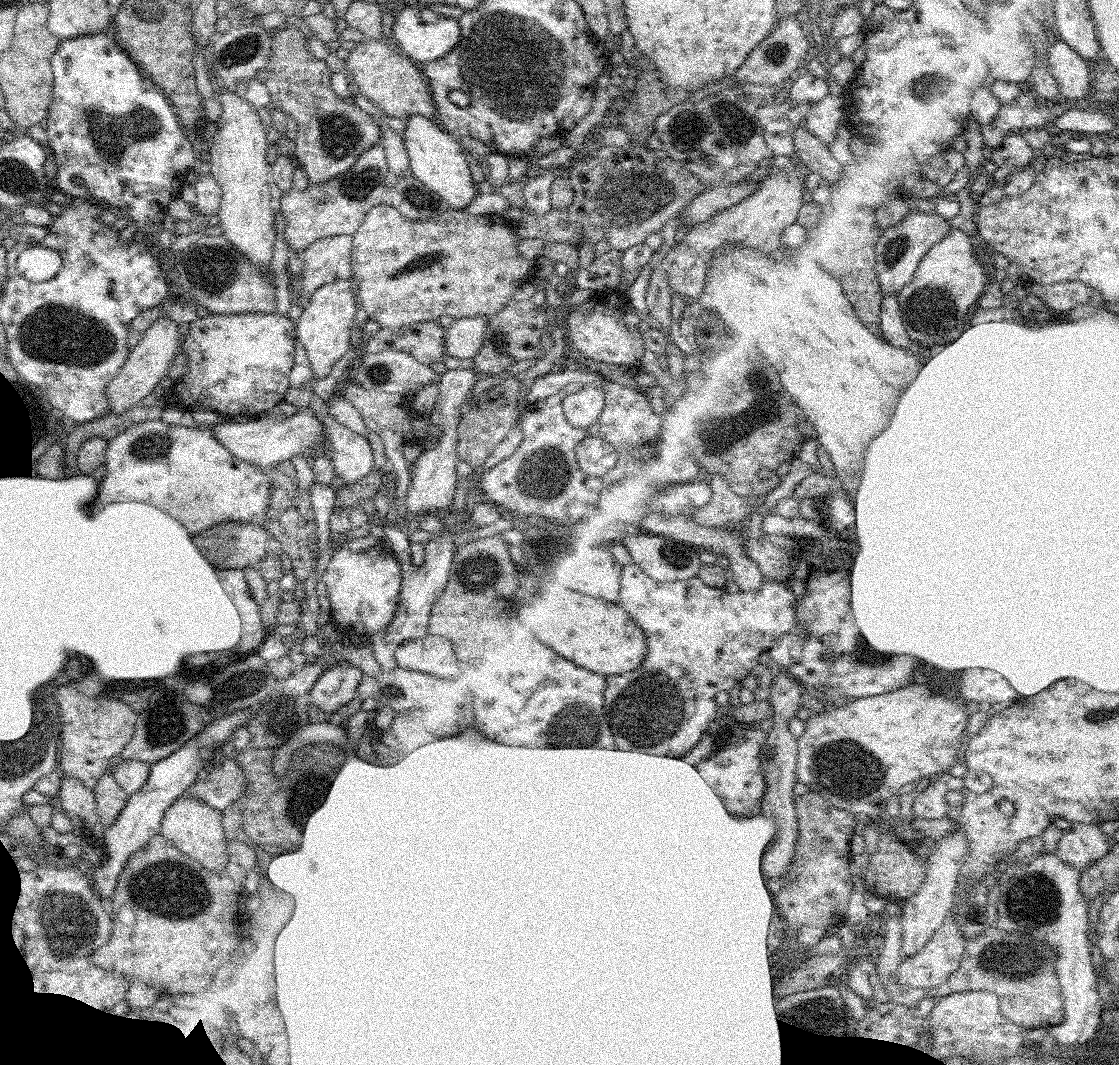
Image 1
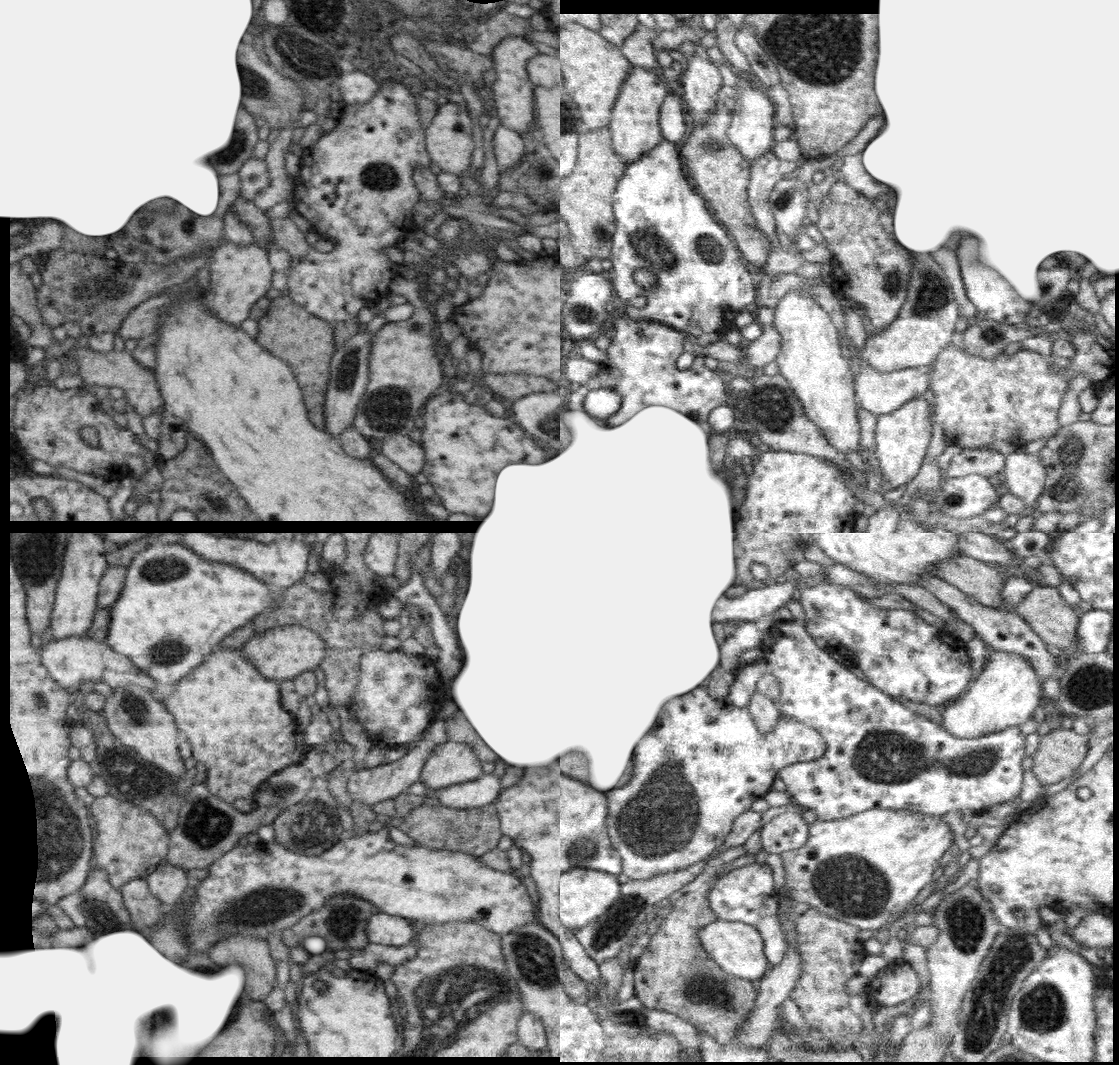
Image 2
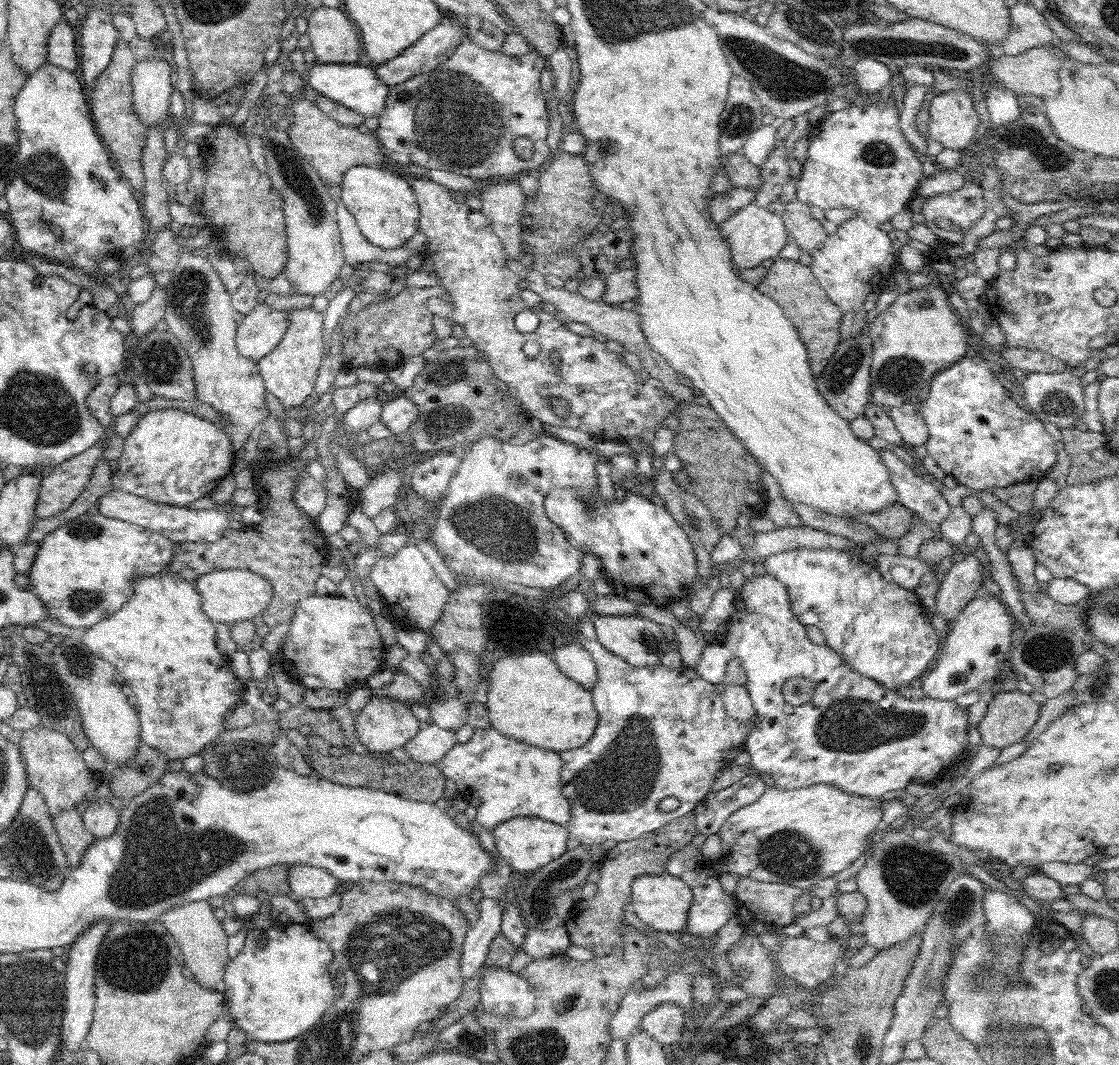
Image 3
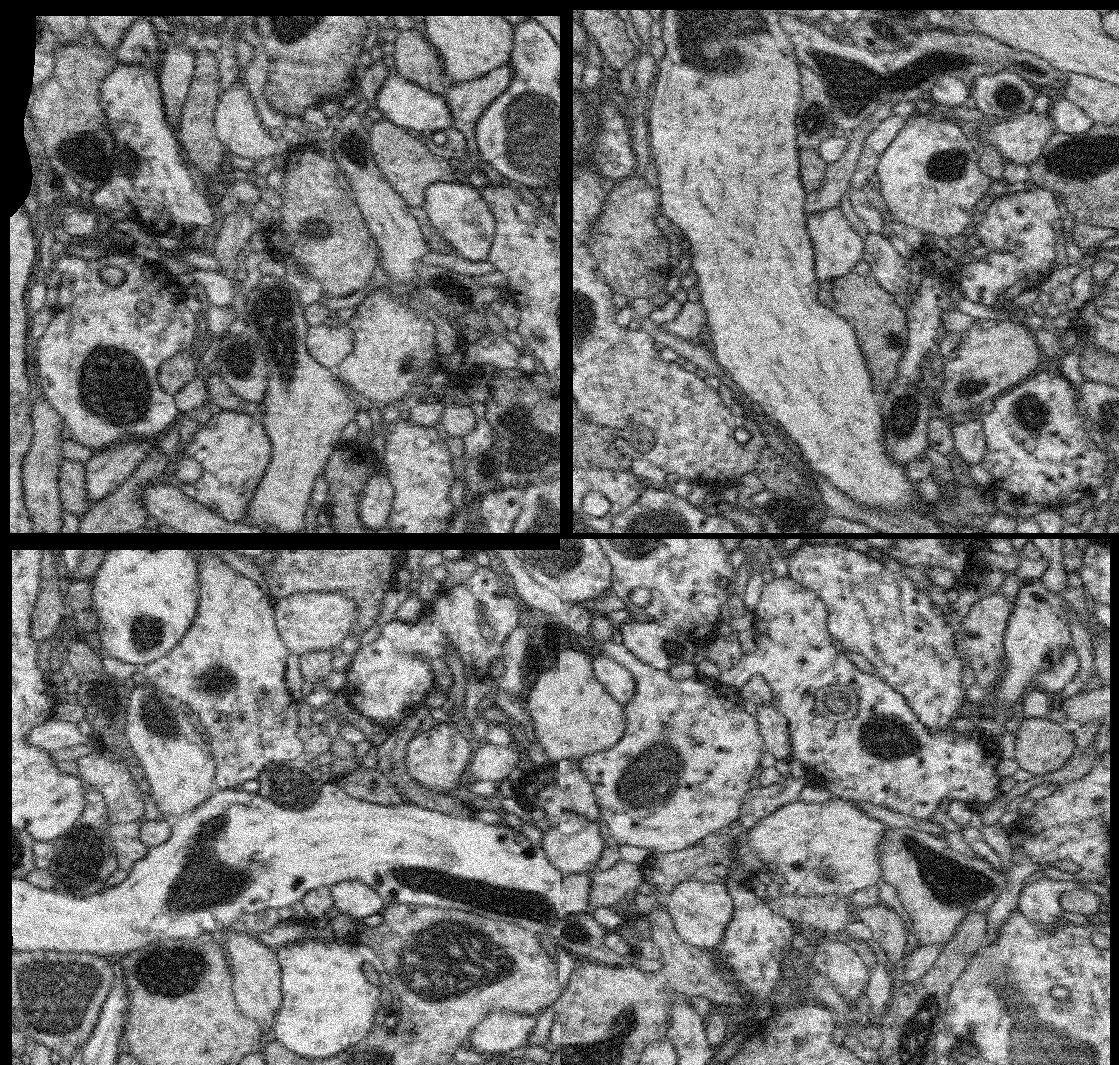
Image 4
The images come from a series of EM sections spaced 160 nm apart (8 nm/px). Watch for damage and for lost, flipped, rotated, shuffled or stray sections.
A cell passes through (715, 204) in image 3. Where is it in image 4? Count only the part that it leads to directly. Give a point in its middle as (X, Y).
(838, 178)

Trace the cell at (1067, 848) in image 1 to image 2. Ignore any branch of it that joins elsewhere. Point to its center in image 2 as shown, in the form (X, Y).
(1096, 931)

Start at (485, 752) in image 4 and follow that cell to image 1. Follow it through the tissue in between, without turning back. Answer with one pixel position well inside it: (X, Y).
(401, 689)

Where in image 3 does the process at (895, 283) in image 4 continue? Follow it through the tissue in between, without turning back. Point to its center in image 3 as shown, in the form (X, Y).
(808, 233)

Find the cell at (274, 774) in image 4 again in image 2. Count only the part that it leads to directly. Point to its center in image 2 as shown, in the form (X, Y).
(312, 826)

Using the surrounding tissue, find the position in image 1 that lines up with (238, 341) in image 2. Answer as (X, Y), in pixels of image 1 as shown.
(778, 247)

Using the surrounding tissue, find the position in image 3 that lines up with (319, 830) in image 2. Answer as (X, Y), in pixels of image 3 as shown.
(256, 776)

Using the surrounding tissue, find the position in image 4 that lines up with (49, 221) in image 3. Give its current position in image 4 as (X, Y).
(128, 217)

